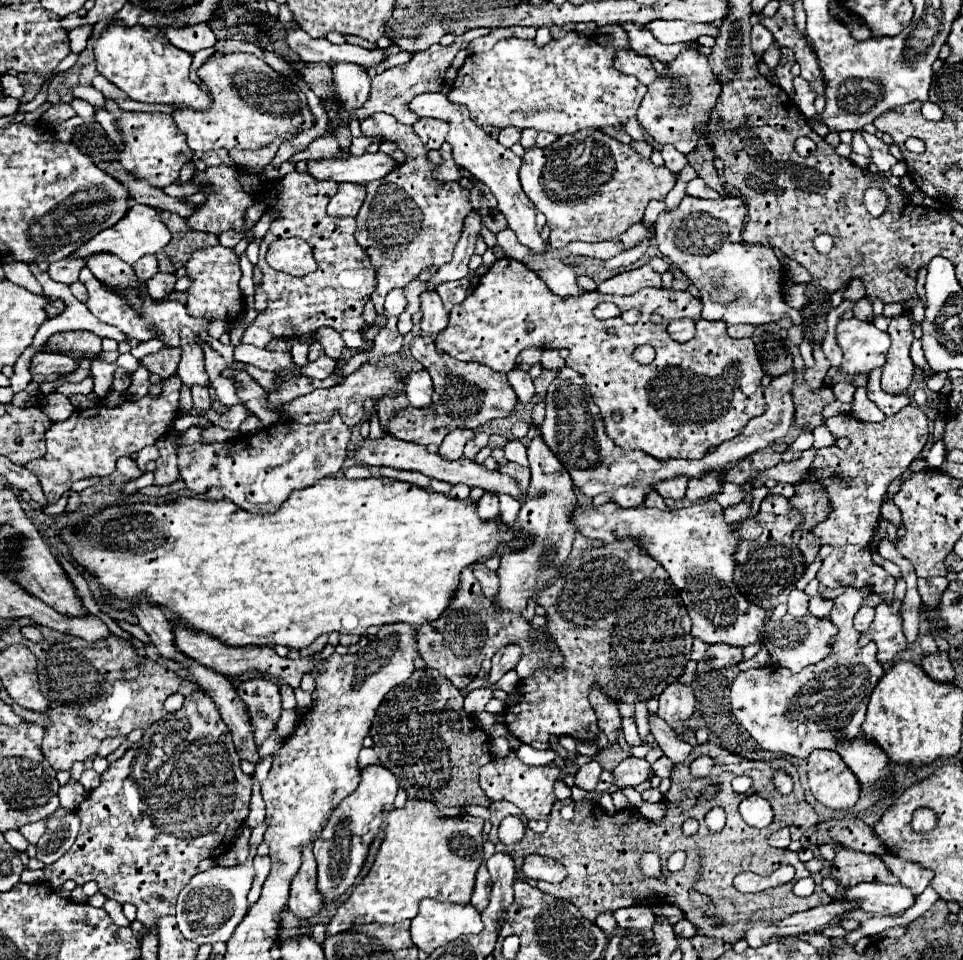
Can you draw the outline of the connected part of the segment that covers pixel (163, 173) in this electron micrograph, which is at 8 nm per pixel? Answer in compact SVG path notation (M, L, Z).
M112 100L106 102L106 108L118 118L118 128L126 140L124 150L120 152L120 164L130 174L148 180L156 188L172 184L178 178L180 168L192 160L192 150L186 144L186 136L178 130L172 116L160 112L124 112Z

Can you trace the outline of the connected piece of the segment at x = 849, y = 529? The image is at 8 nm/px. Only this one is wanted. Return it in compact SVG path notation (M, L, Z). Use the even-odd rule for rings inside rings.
M906 406L896 416L886 418L880 424L868 424L856 420L852 414L840 414L826 420L828 430L842 438L850 438L852 444L848 450L840 450L838 446L816 450L816 460L812 464L812 472L824 480L824 488L828 488L828 496L832 496L832 510L828 520L818 524L812 534L820 538L820 544L844 546L844 544L868 544L872 540L872 532L880 518L880 506L886 498L886 490L890 482L910 466L910 462L924 450L930 430L928 418L924 410L916 406Z

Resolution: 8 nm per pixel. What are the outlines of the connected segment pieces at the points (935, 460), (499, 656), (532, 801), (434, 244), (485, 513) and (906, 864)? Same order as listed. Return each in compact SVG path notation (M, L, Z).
M942 440L936 442L936 444L930 448L926 460L928 460L930 468L940 468L940 464L944 462L944 444L942 444Z
M508 646L496 652L496 656L492 658L492 670L486 686L494 686L508 670L512 670L518 664L518 660L520 660L520 648L516 646Z
M556 764L548 766L524 766L526 772L522 778L500 778L500 766L482 766L480 768L480 788L490 800L508 800L516 804L528 820L548 820L550 810L556 802L554 784L558 778L564 778L564 772Z
M388 114L370 116L368 120L360 122L360 126L364 136L392 140L406 154L404 162L386 178L366 184L366 200L356 214L356 240L370 254L378 278L376 292L372 294L372 302L378 310L378 324L372 326L372 332L368 332L368 336L364 336L368 342L372 342L386 324L386 316L382 310L386 294L394 288L408 286L418 278L420 270L430 266L440 268L452 258L452 248L460 238L464 218L472 212L472 204L470 192L464 190L458 182L440 182L432 176L436 164L428 160L428 150L412 130L412 126L406 126Z
M486 492L478 500L478 514L482 520L490 520L490 518L498 516L498 496L492 492Z
M890 852L880 856L882 862L886 864L886 868L900 878L900 882L904 886L908 886L916 896L922 894L922 890L930 884L930 880L934 878L934 874L928 868L922 868L922 864L918 862L910 862L910 860L902 860Z

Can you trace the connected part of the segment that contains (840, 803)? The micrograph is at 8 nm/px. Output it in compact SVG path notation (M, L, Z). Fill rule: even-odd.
M814 750L808 756L808 782L814 798L832 810L848 810L858 802L858 778L834 750Z

